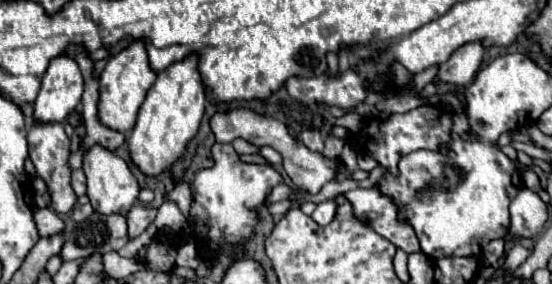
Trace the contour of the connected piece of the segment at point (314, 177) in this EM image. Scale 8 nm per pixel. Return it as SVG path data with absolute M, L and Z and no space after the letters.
M237 109L237 111L229 111L229 113L217 113L211 119L211 129L215 133L215 139L219 143L231 143L237 137L243 137L245 141L253 143L253 145L269 145L273 147L277 153L281 153L283 157L283 169L287 171L287 175L291 177L293 185L309 195L317 195L325 183L333 181L339 175L339 165L343 167L341 159L329 159L319 151L311 151L307 149L301 141L295 139L295 135L279 121L269 119L269 117L261 117L255 115L249 109Z

